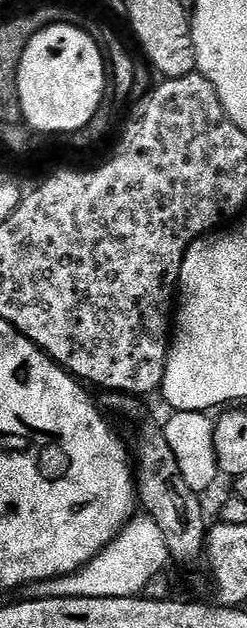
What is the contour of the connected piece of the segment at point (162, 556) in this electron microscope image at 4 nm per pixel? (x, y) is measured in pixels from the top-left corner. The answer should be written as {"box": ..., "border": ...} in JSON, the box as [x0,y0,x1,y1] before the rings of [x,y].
{"box":[27,515,169,599],"border":[[[147,515],[133,516],[132,520],[116,534],[100,554],[77,573],[67,577],[55,577],[53,581],[38,581],[27,586],[29,598],[34,597],[77,597],[78,599],[118,599],[143,594],[144,588],[155,577],[165,572],[164,564],[169,564],[166,539],[162,530]]]}

